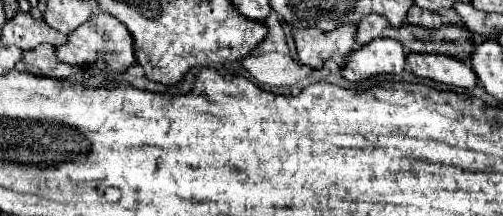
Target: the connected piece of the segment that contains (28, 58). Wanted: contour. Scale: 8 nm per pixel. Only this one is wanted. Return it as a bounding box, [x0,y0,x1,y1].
[22,44,82,78]

